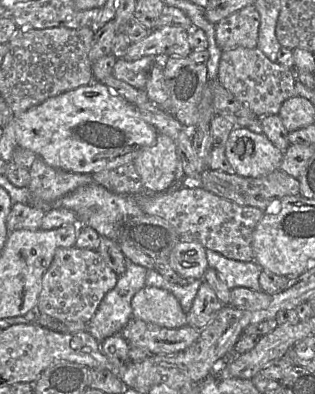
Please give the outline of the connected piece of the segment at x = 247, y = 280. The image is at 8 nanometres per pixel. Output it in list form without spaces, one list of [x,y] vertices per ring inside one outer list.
[[[206,249],[208,266],[217,270],[229,289],[246,287],[255,291],[262,291],[259,275],[262,268],[255,261],[242,262],[224,257],[223,255]]]

